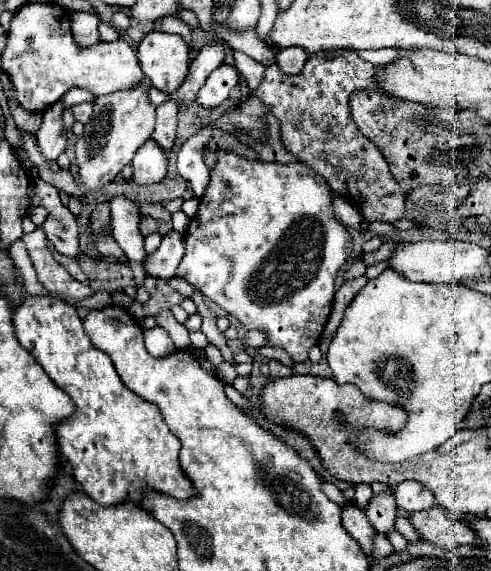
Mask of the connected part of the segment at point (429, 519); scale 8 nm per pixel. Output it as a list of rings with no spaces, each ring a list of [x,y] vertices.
[[[441,506],[411,514],[411,524],[419,536],[431,544],[455,550],[463,544],[475,544],[475,534],[465,522],[455,522]]]

